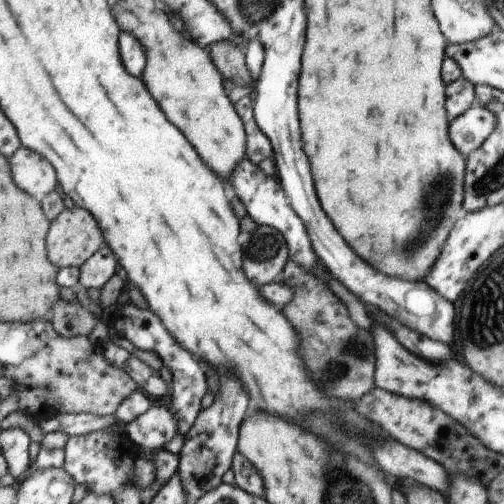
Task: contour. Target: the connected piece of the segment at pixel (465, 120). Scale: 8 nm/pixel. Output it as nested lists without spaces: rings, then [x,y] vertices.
[[[475,103],[467,112],[449,121],[449,136],[461,154],[468,156],[485,142],[496,124],[497,116]]]

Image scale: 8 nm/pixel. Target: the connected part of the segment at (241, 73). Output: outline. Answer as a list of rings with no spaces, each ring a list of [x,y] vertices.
[[[222,40],[219,43],[212,44],[207,50],[212,53],[212,59],[225,80],[240,87],[252,87],[254,85],[252,74],[248,72],[247,66],[244,64],[243,47],[229,42],[229,40]]]

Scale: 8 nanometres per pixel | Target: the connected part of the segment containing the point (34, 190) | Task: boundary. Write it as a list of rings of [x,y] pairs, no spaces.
[[[17,148],[9,157],[9,164],[12,165],[13,180],[17,188],[29,192],[29,196],[37,196],[37,200],[41,200],[45,194],[55,190],[55,172],[51,164],[39,154],[27,148]]]

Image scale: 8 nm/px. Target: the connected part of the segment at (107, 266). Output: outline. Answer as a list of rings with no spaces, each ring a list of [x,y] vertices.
[[[100,248],[87,262],[78,266],[78,286],[88,288],[102,287],[115,272],[115,258],[109,248]]]

